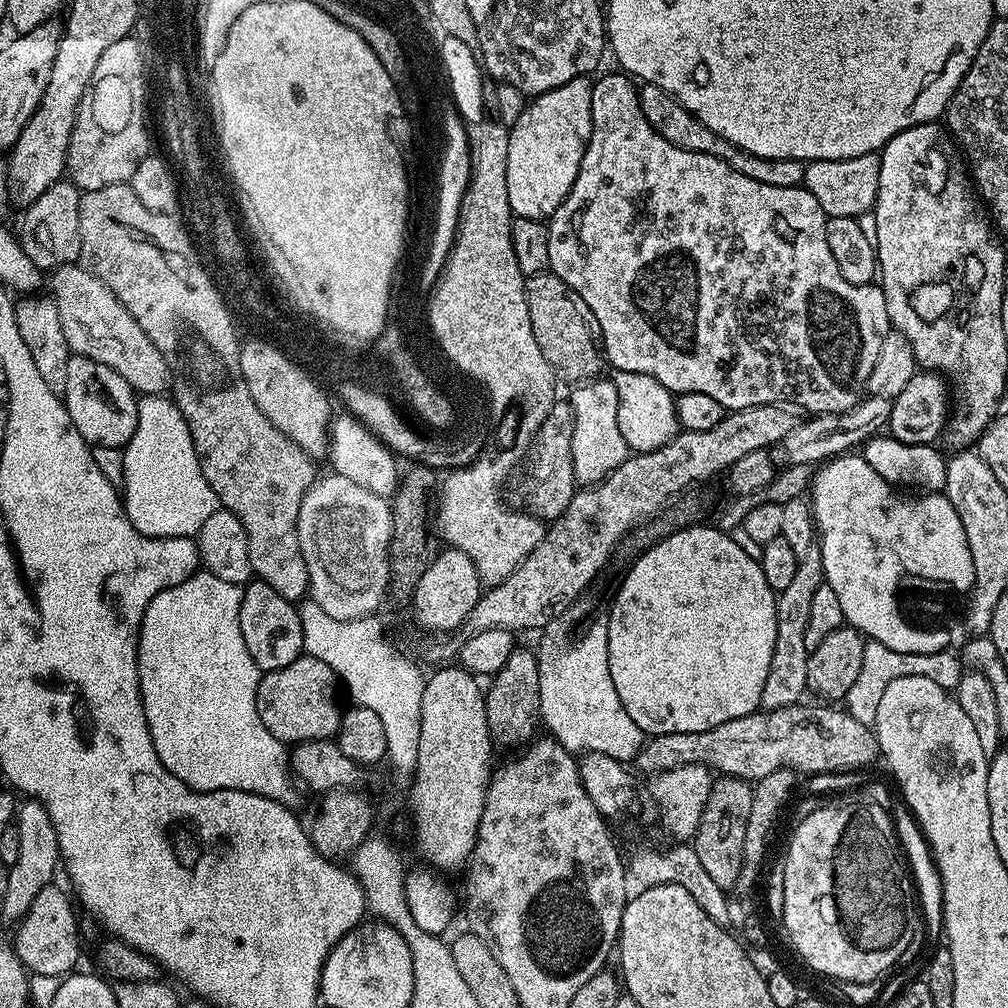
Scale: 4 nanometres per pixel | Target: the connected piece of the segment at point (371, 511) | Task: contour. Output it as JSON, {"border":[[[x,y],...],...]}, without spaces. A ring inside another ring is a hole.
{"border":[[[321,475],[310,486],[298,510],[298,546],[306,562],[308,590],[310,598],[322,606],[330,618],[361,620],[363,616],[379,613],[380,603],[386,600],[388,575],[392,569],[388,558],[392,541],[392,505],[385,497],[350,482],[350,478],[327,475]]]}

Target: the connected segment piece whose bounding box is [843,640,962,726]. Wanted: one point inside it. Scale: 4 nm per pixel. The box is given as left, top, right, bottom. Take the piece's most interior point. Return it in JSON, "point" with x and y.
{"point":[880,665]}

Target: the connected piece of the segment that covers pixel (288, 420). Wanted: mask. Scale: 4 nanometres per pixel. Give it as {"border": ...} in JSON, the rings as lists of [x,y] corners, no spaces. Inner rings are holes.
{"border":[[[265,338],[241,343],[240,365],[242,378],[246,378],[246,386],[250,386],[250,398],[258,402],[258,410],[262,410],[262,414],[266,414],[266,418],[270,418],[270,422],[274,422],[274,426],[278,426],[278,430],[291,438],[307,456],[323,457],[330,443],[334,411],[328,405],[327,394],[319,388],[320,384],[281,348]]]}

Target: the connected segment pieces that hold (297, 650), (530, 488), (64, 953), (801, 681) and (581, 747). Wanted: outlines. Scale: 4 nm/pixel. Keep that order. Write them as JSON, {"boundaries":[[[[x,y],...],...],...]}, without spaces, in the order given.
{"boundaries":[[[[259,578],[253,579],[243,589],[244,597],[240,603],[240,625],[242,626],[242,638],[246,638],[246,650],[250,650],[250,658],[260,668],[261,673],[273,672],[282,666],[290,666],[290,662],[297,660],[304,652],[304,631],[297,605],[291,600],[282,598],[274,586],[270,586]]],[[[564,398],[557,399],[552,413],[536,431],[534,447],[530,452],[532,481],[524,488],[524,496],[528,499],[527,511],[531,512],[533,516],[539,516],[545,522],[557,520],[566,510],[566,506],[570,506],[570,502],[576,497],[578,491],[574,464],[570,454],[570,442],[573,434],[574,410],[571,403]]],[[[56,882],[46,885],[34,902],[30,902],[30,910],[26,910],[26,914],[15,925],[14,951],[32,976],[63,978],[75,969],[72,967],[80,960],[80,926],[72,910],[74,900],[58,885]]],[[[814,546],[806,558],[800,560],[794,578],[776,597],[776,637],[774,638],[774,654],[770,654],[770,674],[766,674],[766,686],[762,686],[760,708],[788,708],[792,704],[801,703],[808,687],[808,654],[806,646],[806,622],[810,622],[810,602],[814,598],[818,586],[826,583],[822,554],[819,547]]],[[[568,614],[556,616],[541,633],[539,662],[539,700],[541,723],[550,730],[549,735],[573,754],[590,752],[606,753],[608,757],[621,762],[633,761],[640,752],[646,734],[630,718],[618,698],[618,692],[611,681],[609,668],[609,626],[607,617],[600,614],[582,634],[580,640],[570,640],[574,622]]]]}

